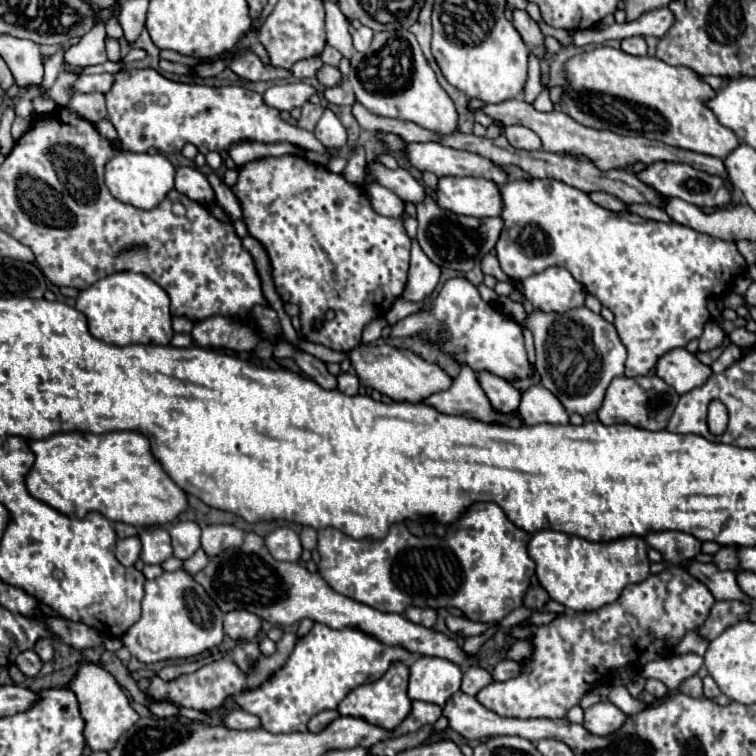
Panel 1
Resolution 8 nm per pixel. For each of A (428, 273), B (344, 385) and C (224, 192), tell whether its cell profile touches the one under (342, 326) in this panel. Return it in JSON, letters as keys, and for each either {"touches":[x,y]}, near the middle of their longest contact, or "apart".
{"A":{"touches":[408,268]},"B":"apart","C":{"touches":[237,200]}}

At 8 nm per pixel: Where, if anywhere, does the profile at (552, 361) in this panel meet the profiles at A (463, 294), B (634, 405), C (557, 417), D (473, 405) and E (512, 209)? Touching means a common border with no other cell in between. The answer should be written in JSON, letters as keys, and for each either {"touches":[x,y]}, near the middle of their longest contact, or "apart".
{"A":{"touches":[508,315]},"B":{"touches":[606,390]},"C":{"touches":[555,396]},"D":"apart","E":{"touches":[624,347]}}

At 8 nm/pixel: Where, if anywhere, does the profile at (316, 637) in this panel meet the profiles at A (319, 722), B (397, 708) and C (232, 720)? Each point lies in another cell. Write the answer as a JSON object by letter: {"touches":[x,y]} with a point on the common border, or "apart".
{"A":{"touches":[318,713]},"B":{"touches":[371,681]},"C":{"touches":[254,715]}}

